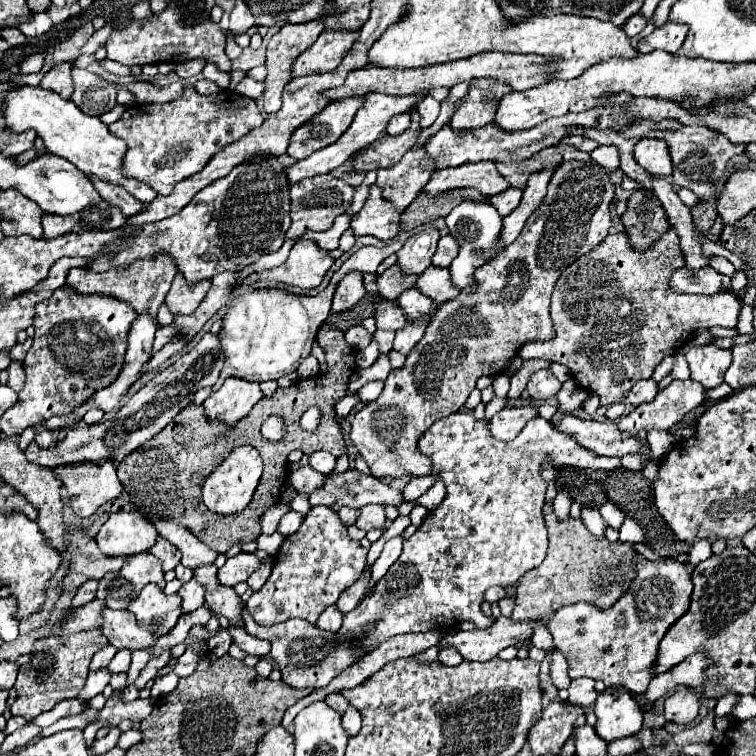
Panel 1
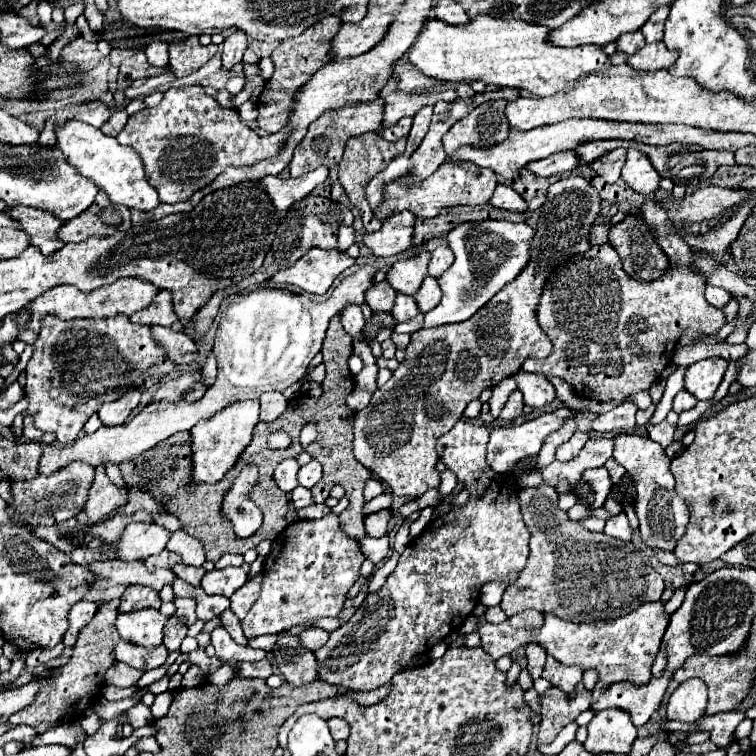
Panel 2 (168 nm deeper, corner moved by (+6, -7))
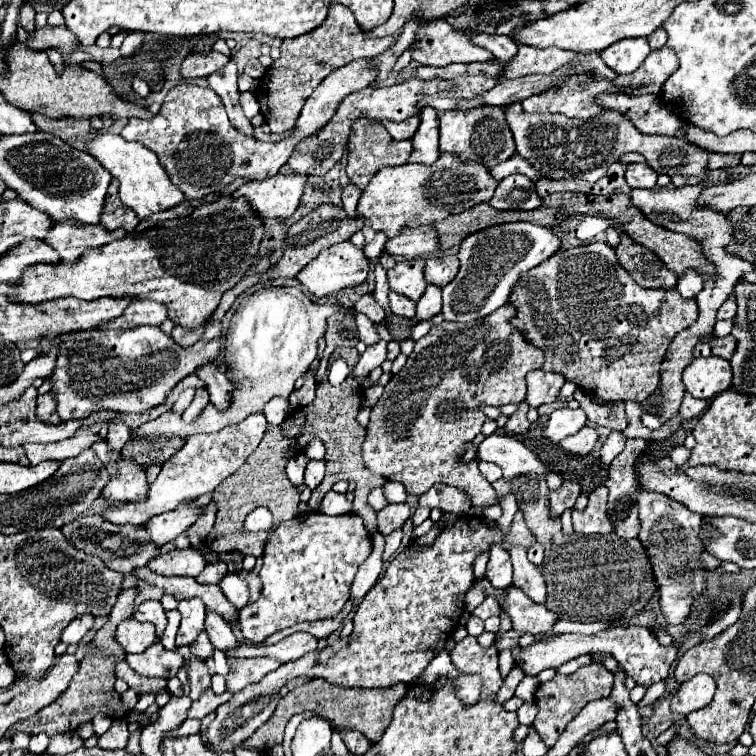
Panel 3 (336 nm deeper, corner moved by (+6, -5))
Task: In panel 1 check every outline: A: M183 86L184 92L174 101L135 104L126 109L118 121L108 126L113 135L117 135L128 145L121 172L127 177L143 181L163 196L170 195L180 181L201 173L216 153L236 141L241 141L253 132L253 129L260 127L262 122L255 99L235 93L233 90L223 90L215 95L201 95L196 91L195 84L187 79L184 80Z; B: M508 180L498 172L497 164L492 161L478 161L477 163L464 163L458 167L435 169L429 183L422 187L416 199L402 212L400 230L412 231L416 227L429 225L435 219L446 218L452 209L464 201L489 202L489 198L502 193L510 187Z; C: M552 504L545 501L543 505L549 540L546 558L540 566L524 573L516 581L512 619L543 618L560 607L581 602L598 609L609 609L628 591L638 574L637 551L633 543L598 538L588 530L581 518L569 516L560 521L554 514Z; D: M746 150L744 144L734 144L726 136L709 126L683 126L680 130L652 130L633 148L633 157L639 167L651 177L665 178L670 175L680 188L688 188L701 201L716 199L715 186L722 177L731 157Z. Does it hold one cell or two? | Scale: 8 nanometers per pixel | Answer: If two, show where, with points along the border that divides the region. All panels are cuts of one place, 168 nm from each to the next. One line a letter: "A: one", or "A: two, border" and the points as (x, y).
A: one
B: two, border (421, 192), (423, 191), (430, 196), (436, 196), (454, 188), (470, 187), (489, 197)
C: one
D: two, border (645, 138), (660, 138), (666, 144), (671, 160), (672, 174)

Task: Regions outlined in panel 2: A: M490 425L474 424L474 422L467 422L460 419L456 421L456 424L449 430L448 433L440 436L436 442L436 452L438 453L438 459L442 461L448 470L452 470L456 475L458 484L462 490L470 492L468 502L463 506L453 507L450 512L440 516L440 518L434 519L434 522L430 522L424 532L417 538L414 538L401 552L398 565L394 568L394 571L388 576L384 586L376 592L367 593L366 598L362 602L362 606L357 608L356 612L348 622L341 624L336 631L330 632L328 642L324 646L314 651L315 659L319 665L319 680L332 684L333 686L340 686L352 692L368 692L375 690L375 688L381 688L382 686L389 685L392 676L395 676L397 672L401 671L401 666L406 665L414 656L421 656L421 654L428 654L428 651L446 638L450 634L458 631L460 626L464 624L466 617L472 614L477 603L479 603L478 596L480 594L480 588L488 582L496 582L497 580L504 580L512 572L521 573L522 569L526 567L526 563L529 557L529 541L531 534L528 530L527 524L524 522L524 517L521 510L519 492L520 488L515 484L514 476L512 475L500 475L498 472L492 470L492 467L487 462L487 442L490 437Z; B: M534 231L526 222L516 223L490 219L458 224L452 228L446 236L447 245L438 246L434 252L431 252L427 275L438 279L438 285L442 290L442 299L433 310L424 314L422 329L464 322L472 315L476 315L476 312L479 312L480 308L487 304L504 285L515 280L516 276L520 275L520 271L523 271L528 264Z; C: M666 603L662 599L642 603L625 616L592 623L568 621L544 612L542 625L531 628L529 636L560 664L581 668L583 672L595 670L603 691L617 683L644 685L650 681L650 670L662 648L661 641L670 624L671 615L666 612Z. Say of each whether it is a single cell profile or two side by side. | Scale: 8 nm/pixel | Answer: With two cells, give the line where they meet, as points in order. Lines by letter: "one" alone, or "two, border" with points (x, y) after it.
A: one
B: two, border (446, 245), (450, 248), (454, 258), (438, 279)
C: one

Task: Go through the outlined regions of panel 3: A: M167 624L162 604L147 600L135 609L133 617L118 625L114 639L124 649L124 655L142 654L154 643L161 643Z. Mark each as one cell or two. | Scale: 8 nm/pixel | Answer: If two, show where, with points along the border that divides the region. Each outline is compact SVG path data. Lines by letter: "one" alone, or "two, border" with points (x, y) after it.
A: two, border (133, 618), (138, 621), (148, 621), (154, 627), (155, 640), (157, 642)

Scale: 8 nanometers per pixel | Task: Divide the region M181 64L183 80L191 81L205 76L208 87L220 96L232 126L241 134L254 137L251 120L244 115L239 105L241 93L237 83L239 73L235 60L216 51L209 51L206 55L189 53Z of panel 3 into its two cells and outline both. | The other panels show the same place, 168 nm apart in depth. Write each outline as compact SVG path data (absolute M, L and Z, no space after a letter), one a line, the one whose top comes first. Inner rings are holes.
M209 51L206 55L202 53L189 53L181 62L181 76L183 80L191 81L194 78L209 76L216 70L225 66L232 58L224 54Z
M235 60L227 62L225 66L216 70L216 73L205 77L208 80L208 87L220 96L232 126L241 134L254 137L254 127L250 124L251 120L244 115L239 105L241 93L237 83L239 73Z

